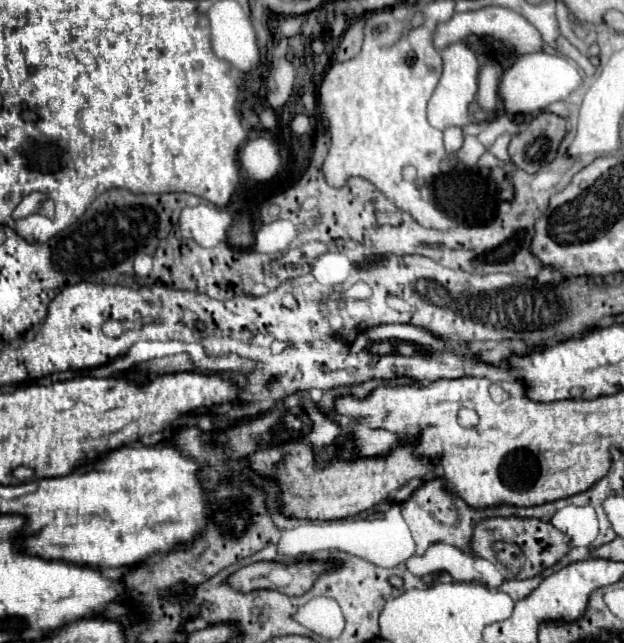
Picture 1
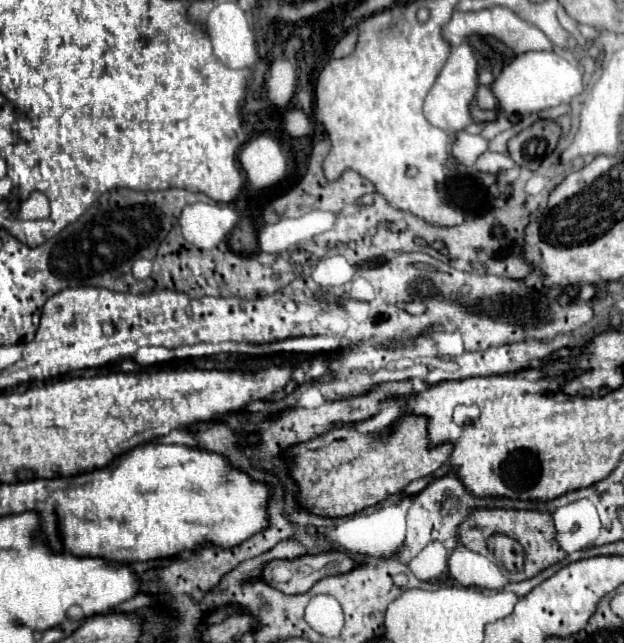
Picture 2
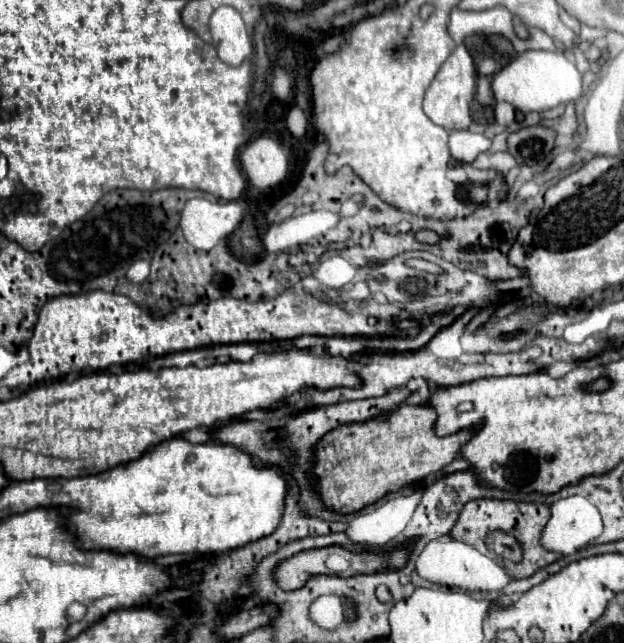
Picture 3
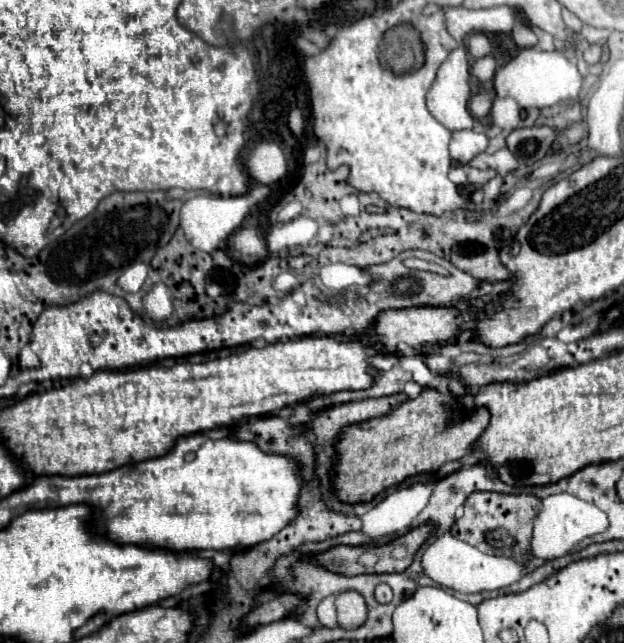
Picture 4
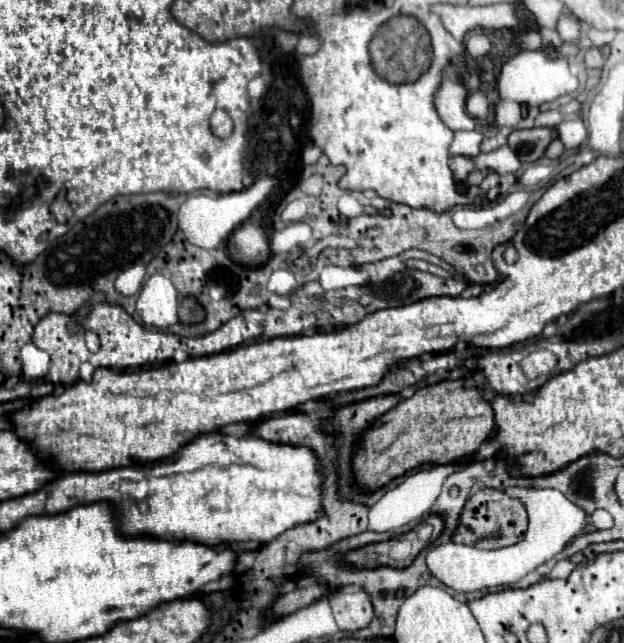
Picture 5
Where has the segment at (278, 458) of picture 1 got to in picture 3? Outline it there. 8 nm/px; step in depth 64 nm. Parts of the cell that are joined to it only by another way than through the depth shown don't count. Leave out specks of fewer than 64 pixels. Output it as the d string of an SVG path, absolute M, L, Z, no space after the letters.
M400 406L390 414L386 422L368 420L362 424L344 424L330 430L316 444L312 476L318 480L318 494L322 504L340 514L360 512L362 508L376 504L390 492L398 492L422 480L428 474L436 474L448 466L460 452L460 446L470 440L472 432L460 430L458 434L438 438L434 434L436 412L426 406Z

